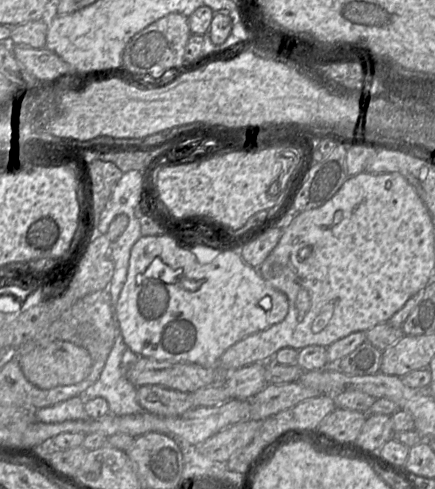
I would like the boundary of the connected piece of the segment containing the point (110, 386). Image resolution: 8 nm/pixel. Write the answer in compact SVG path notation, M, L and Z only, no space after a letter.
M118 334L99 379L79 395L84 404L94 398L104 398L115 415L145 411L138 402L137 387L126 378L129 368L140 358Z

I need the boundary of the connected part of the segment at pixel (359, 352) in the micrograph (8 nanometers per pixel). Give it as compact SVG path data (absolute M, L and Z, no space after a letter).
M368 341L338 361L338 371L348 376L373 375L380 372L382 352Z

